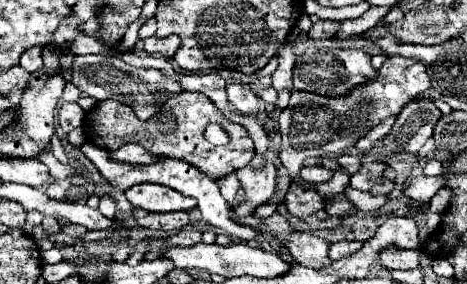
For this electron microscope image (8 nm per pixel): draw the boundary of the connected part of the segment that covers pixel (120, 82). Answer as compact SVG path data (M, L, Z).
M81 55L81 57L75 57L71 83L83 95L95 97L97 101L113 99L113 101L121 101L121 103L129 105L139 119L149 119L157 111L157 107L161 107L161 103L165 103L169 93L181 91L181 87L173 79L161 75L157 69L135 69L115 55Z

